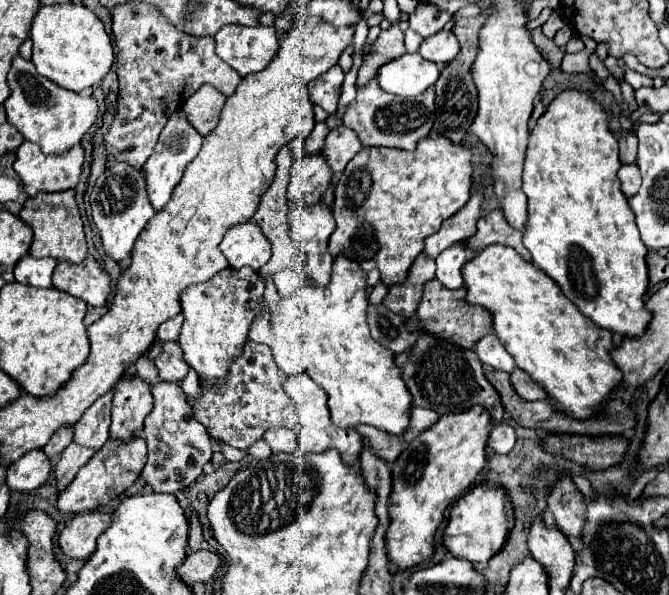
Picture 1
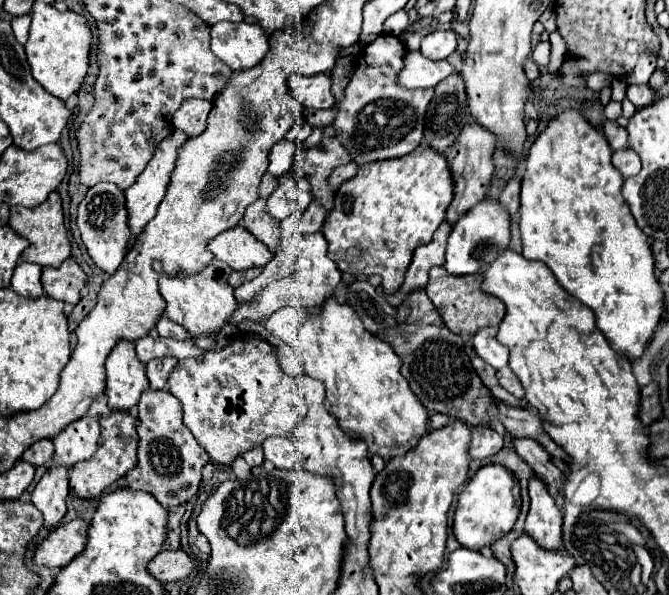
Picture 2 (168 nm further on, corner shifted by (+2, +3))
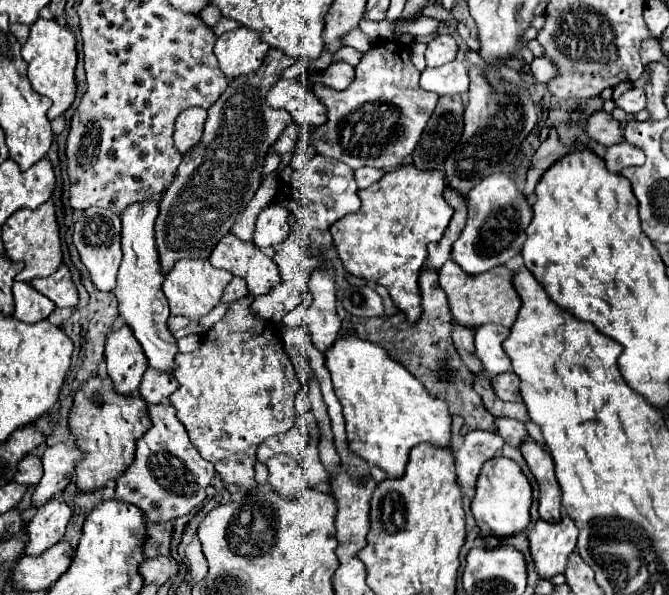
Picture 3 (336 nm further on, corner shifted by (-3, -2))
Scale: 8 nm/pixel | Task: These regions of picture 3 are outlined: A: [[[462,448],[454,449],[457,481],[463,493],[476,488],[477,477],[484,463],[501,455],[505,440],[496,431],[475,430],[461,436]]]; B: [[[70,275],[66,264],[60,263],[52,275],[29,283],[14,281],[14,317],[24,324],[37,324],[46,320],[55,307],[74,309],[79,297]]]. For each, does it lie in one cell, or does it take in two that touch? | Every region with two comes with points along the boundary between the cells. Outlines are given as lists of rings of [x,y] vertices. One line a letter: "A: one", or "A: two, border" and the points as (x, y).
A: one
B: two, border (28, 283), (39, 293), (45, 295), (55, 306)

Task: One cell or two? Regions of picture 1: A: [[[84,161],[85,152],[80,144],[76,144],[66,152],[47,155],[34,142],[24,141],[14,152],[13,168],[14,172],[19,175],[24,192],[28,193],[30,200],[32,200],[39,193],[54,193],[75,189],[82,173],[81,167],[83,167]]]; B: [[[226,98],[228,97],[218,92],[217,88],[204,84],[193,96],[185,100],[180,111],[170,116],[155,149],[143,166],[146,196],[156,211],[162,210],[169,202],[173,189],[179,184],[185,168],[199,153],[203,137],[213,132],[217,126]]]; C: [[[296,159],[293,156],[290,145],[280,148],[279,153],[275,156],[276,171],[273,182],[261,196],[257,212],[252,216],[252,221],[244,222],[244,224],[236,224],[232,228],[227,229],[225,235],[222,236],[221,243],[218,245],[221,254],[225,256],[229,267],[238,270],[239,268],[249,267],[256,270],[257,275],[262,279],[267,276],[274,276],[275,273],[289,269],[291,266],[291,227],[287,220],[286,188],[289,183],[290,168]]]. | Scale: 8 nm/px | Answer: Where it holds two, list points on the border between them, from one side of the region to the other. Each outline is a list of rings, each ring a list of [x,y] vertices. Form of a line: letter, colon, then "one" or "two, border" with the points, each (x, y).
A: one
B: two, border (180, 111), (184, 114), (185, 119), (203, 136)
C: two, border (251, 222), (259, 229), (271, 247), (270, 258), (256, 270)

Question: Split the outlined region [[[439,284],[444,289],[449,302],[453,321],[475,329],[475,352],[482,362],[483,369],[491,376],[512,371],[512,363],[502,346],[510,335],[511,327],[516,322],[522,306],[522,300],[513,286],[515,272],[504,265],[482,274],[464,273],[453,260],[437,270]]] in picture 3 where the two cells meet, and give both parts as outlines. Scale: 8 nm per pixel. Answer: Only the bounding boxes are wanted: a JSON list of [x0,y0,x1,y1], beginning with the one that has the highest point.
[[437,259,522,329],[475,324,512,376]]

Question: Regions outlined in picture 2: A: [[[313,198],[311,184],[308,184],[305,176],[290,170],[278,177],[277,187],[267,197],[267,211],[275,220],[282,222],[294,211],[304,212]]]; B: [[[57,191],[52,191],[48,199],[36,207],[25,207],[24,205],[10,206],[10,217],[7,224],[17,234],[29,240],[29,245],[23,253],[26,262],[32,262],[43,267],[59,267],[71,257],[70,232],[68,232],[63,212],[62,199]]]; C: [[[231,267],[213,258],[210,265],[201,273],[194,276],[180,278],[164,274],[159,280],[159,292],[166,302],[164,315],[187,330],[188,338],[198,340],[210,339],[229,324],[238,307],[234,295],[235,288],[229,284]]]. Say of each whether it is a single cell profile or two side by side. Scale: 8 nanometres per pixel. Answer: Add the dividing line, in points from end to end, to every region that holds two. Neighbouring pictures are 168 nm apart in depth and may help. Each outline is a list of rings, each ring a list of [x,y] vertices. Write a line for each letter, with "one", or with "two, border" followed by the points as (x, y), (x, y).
A: one
B: one
C: one

